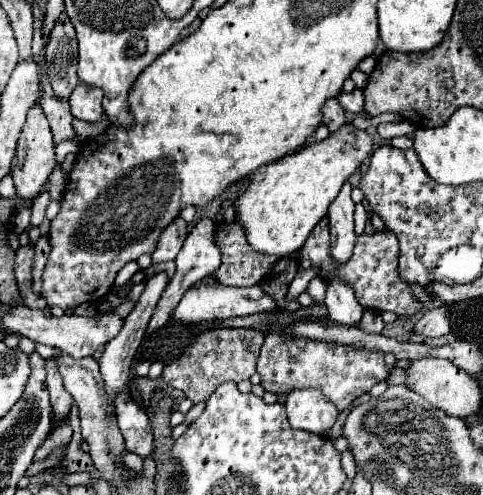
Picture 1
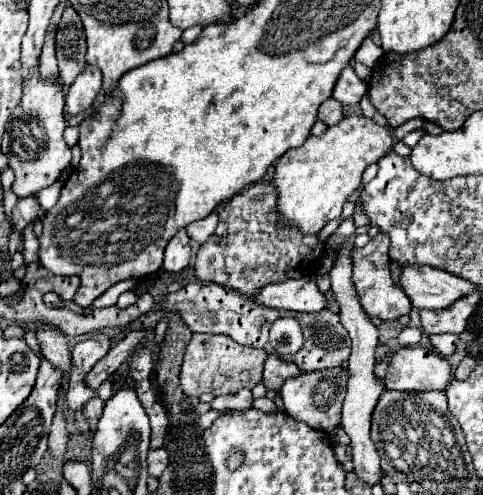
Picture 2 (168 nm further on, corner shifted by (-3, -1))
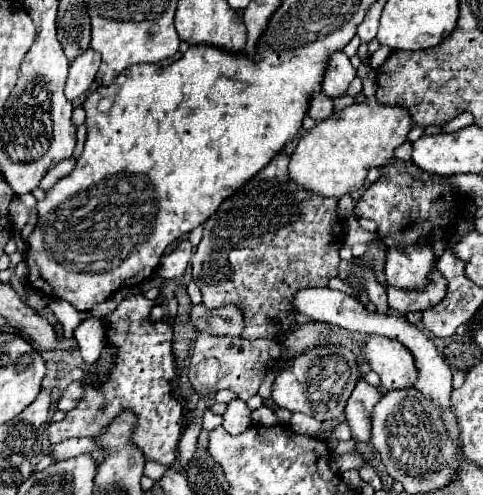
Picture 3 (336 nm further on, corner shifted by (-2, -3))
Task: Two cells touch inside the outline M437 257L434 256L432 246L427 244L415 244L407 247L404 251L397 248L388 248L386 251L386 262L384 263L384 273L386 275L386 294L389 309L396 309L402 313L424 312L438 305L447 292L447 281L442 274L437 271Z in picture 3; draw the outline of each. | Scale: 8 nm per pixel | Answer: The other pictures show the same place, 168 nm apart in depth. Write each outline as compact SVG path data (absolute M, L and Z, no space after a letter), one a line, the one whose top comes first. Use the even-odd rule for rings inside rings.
M429 243L415 244L404 251L388 248L384 263L386 283L403 290L420 289L428 282L435 260L437 257Z
M436 262L430 269L428 282L417 290L403 290L392 285L385 285L388 308L396 309L402 313L424 312L438 305L447 292L447 281L442 274L437 271Z

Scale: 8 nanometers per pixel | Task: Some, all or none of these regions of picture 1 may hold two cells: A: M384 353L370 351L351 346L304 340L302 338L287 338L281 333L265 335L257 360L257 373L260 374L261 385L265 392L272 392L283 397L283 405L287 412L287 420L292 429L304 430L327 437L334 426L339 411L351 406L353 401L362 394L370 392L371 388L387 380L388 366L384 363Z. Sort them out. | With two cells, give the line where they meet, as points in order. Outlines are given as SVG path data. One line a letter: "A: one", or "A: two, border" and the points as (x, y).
A: two, border (283, 397), (295, 388), (316, 387), (339, 410)

